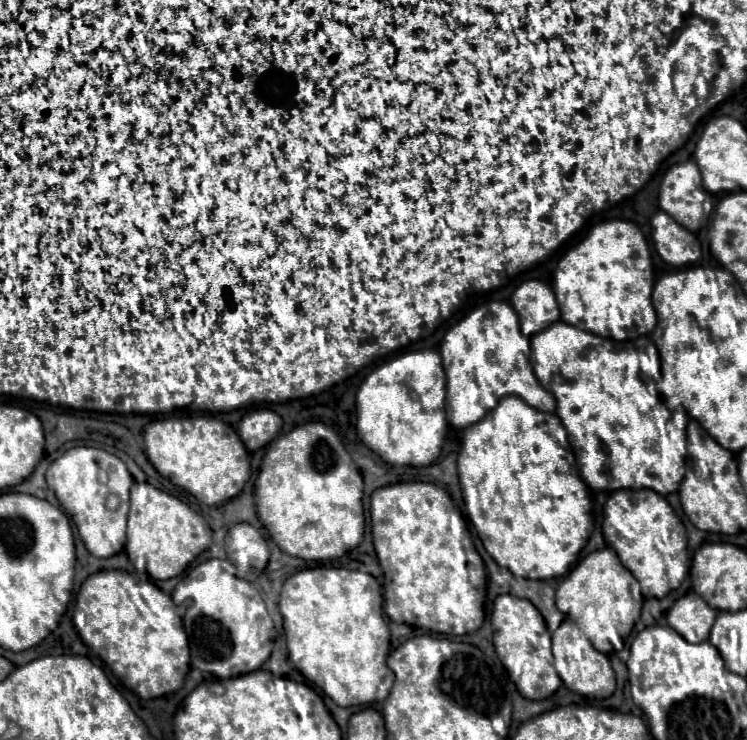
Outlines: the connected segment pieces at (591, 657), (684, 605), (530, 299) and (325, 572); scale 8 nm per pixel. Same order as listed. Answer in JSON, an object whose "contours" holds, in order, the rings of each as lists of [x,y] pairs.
{"contours":[[[[564,620],[560,628],[552,634],[552,654],[554,654],[554,668],[560,674],[566,688],[590,698],[608,698],[616,688],[616,676],[610,666],[606,654],[598,652],[590,640],[580,632],[580,628],[572,620]]],[[[688,592],[668,610],[668,624],[688,642],[704,642],[710,636],[710,628],[718,616],[718,610],[710,608],[696,592]]],[[[540,280],[522,282],[512,294],[510,304],[518,312],[524,336],[532,336],[560,320],[560,308],[552,288]]],[[[318,565],[292,574],[280,594],[278,602],[284,618],[284,632],[288,642],[288,658],[338,706],[360,706],[384,700],[394,684],[394,672],[386,666],[390,650],[390,630],[382,618],[382,588],[378,580],[360,570]]]]}

